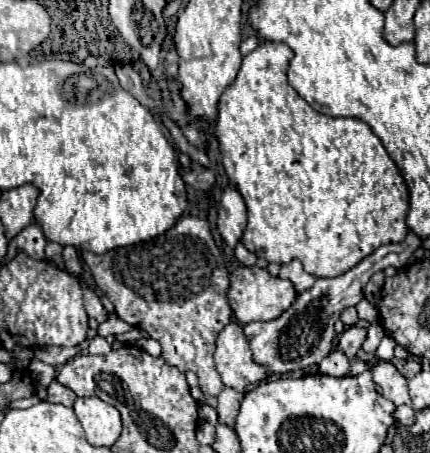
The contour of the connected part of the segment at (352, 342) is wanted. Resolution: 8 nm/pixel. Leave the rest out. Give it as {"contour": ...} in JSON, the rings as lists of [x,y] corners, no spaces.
{"contour":[[[353,325],[353,327],[347,327],[341,335],[339,335],[339,343],[337,343],[337,349],[341,349],[343,353],[347,353],[347,357],[353,361],[357,351],[361,349],[363,341],[365,341],[365,335],[367,335],[367,329],[361,327],[361,325]]]}

